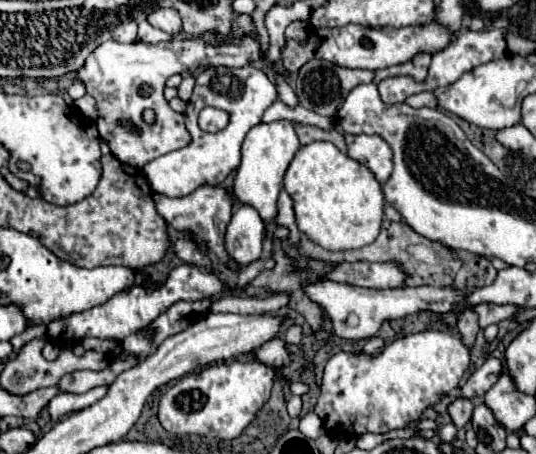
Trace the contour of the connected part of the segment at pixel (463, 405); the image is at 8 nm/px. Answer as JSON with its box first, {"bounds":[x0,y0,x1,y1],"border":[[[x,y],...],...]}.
{"bounds":[447,398,473,428],"border":[[[457,398],[457,400],[453,400],[453,402],[447,406],[447,412],[449,412],[453,424],[455,424],[457,428],[463,428],[463,426],[467,426],[469,420],[471,420],[473,402],[467,400],[467,398]]]}

